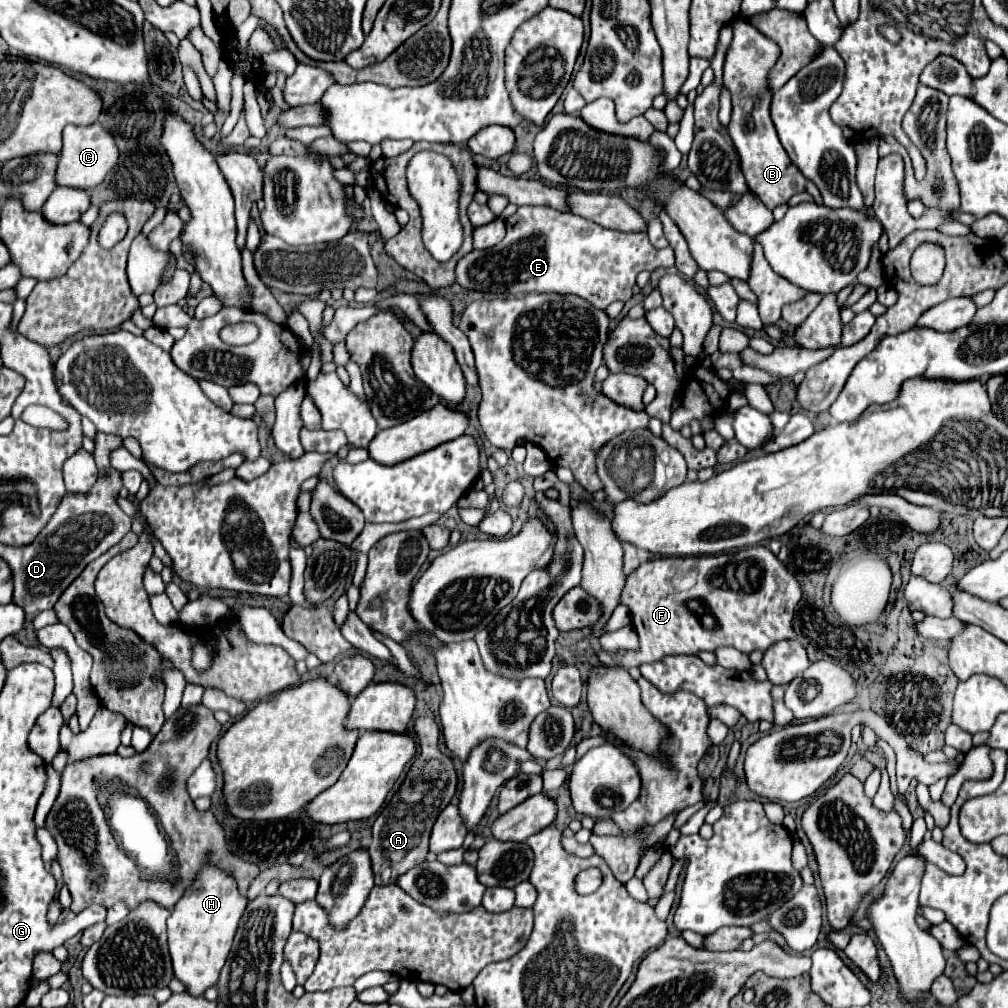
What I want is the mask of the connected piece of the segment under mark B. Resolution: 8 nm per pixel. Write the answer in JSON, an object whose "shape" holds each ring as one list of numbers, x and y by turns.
{"shape":[[736,18,732,22,732,30,734,38,726,50,726,60,724,60,724,86,732,94,732,118,728,124,728,132,740,154,740,166,748,190,756,194,770,210,774,210,780,204,786,204,790,196,804,190,814,198,816,204,822,204,822,196,816,184,806,180,802,172,794,168,794,164,788,160,788,154,782,148,776,136,776,128,770,120,772,92,766,88,766,72,770,72,774,60,778,60,778,46,772,40,766,40,744,18]]}

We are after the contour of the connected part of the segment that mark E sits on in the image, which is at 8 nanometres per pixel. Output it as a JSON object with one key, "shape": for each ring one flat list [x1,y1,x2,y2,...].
{"shape":[[518,206,516,214,506,220,506,236,500,244,488,250,472,250,456,264,456,284,464,290,486,292,496,298,518,298,530,292,538,294,570,294,580,296,592,306,606,310,612,302,628,302,632,298,632,286,636,274,642,270,674,266,674,250,652,248,646,232,620,232,602,228,590,220,562,212,550,206]]}

